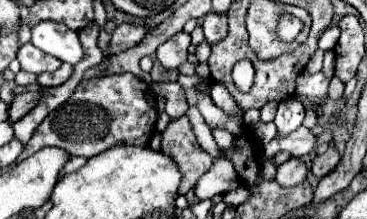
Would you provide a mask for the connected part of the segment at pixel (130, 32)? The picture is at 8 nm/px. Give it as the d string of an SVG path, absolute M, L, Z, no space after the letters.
M120 25L120 27L116 27L116 31L112 33L112 39L110 39L110 43L108 43L108 49L110 49L110 53L122 53L122 51L134 47L136 43L140 43L146 33L148 33L146 27Z

